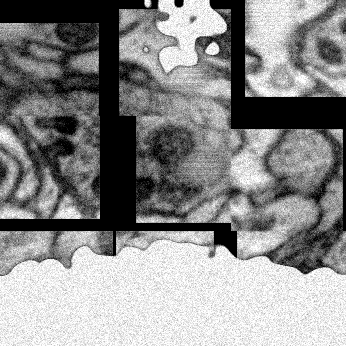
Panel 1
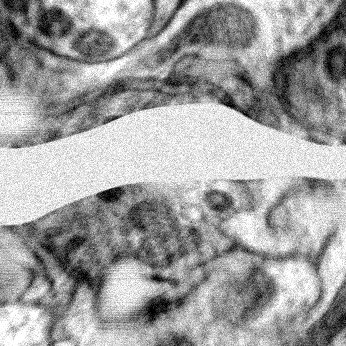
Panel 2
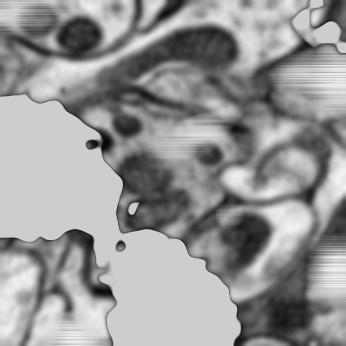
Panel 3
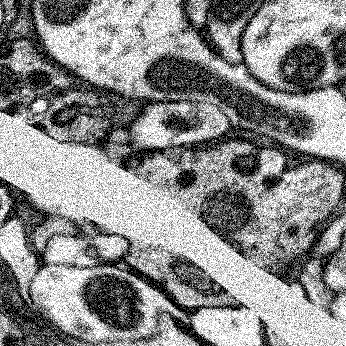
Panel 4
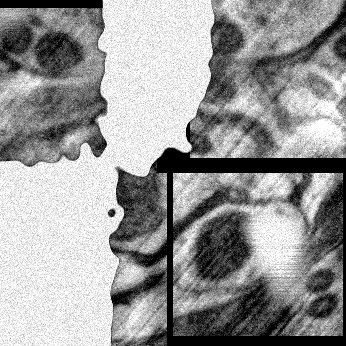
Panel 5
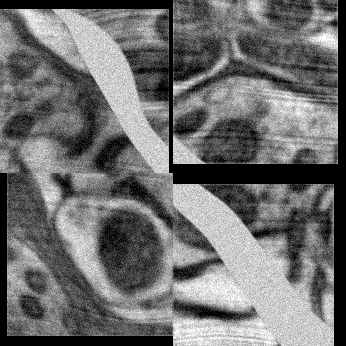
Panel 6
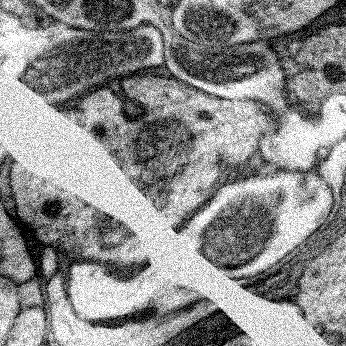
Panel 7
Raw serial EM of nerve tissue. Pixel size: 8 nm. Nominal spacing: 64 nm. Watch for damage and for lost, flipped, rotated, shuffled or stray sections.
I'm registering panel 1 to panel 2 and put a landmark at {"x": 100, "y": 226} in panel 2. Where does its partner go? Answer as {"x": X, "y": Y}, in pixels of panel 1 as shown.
{"x": 87, "y": 137}

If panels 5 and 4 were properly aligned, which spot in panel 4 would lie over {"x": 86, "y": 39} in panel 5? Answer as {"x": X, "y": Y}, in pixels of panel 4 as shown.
{"x": 271, "y": 53}

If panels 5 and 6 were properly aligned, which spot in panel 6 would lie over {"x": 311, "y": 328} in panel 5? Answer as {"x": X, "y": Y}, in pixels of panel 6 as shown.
{"x": 44, "y": 330}

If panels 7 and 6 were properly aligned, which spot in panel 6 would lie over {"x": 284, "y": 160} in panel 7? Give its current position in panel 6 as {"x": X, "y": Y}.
{"x": 101, "y": 180}

